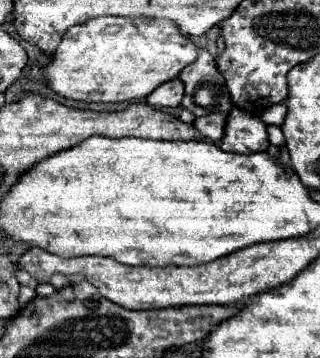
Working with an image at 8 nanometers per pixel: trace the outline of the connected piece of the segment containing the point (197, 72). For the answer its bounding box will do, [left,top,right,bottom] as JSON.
[180,47,234,117]

